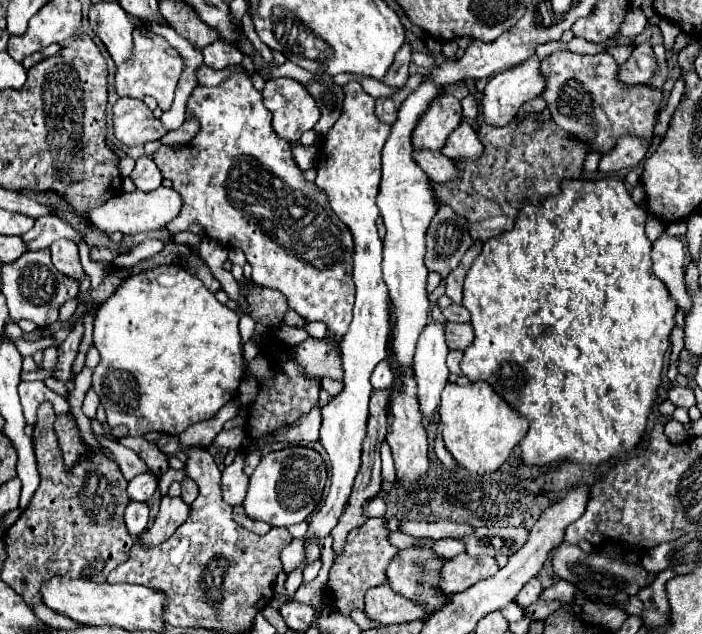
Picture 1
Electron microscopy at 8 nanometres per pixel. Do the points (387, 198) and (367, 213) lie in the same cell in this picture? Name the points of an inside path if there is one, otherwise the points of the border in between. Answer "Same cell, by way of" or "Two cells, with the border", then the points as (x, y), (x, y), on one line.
Two cells, with the border (380, 217), (376, 198), (381, 182), (381, 153), (386, 140), (390, 137), (391, 125)

